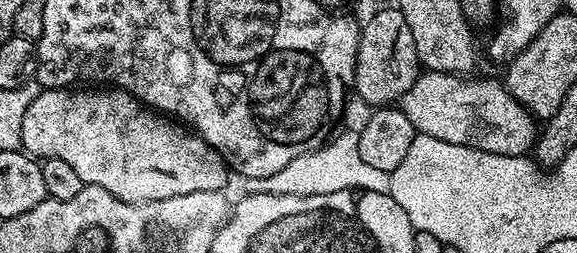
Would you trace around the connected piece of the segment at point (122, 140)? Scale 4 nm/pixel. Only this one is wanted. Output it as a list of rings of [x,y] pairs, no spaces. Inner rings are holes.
[[[117,86],[107,87],[105,90],[86,90],[90,92],[74,92],[78,90],[71,90],[70,88],[48,88],[43,90],[37,98],[32,102],[32,106],[28,106],[27,113],[24,114],[24,134],[22,135],[22,148],[25,149],[29,155],[35,158],[41,158],[43,161],[48,159],[59,159],[61,161],[68,162],[69,166],[72,166],[73,170],[79,174],[80,178],[83,180],[84,184],[91,184],[92,186],[100,186],[104,190],[108,190],[108,194],[112,194],[116,198],[120,198],[124,202],[132,202],[133,204],[143,204],[144,202],[156,202],[160,198],[176,198],[176,194],[192,194],[196,190],[212,190],[213,192],[221,192],[227,186],[226,179],[232,176],[231,169],[228,167],[226,160],[223,156],[219,154],[212,146],[208,146],[208,142],[204,142],[198,137],[197,132],[191,130],[189,127],[183,126],[181,123],[175,122],[171,117],[155,110],[152,108],[147,108],[141,100],[137,100],[136,97],[131,92],[123,92],[121,88]]]

